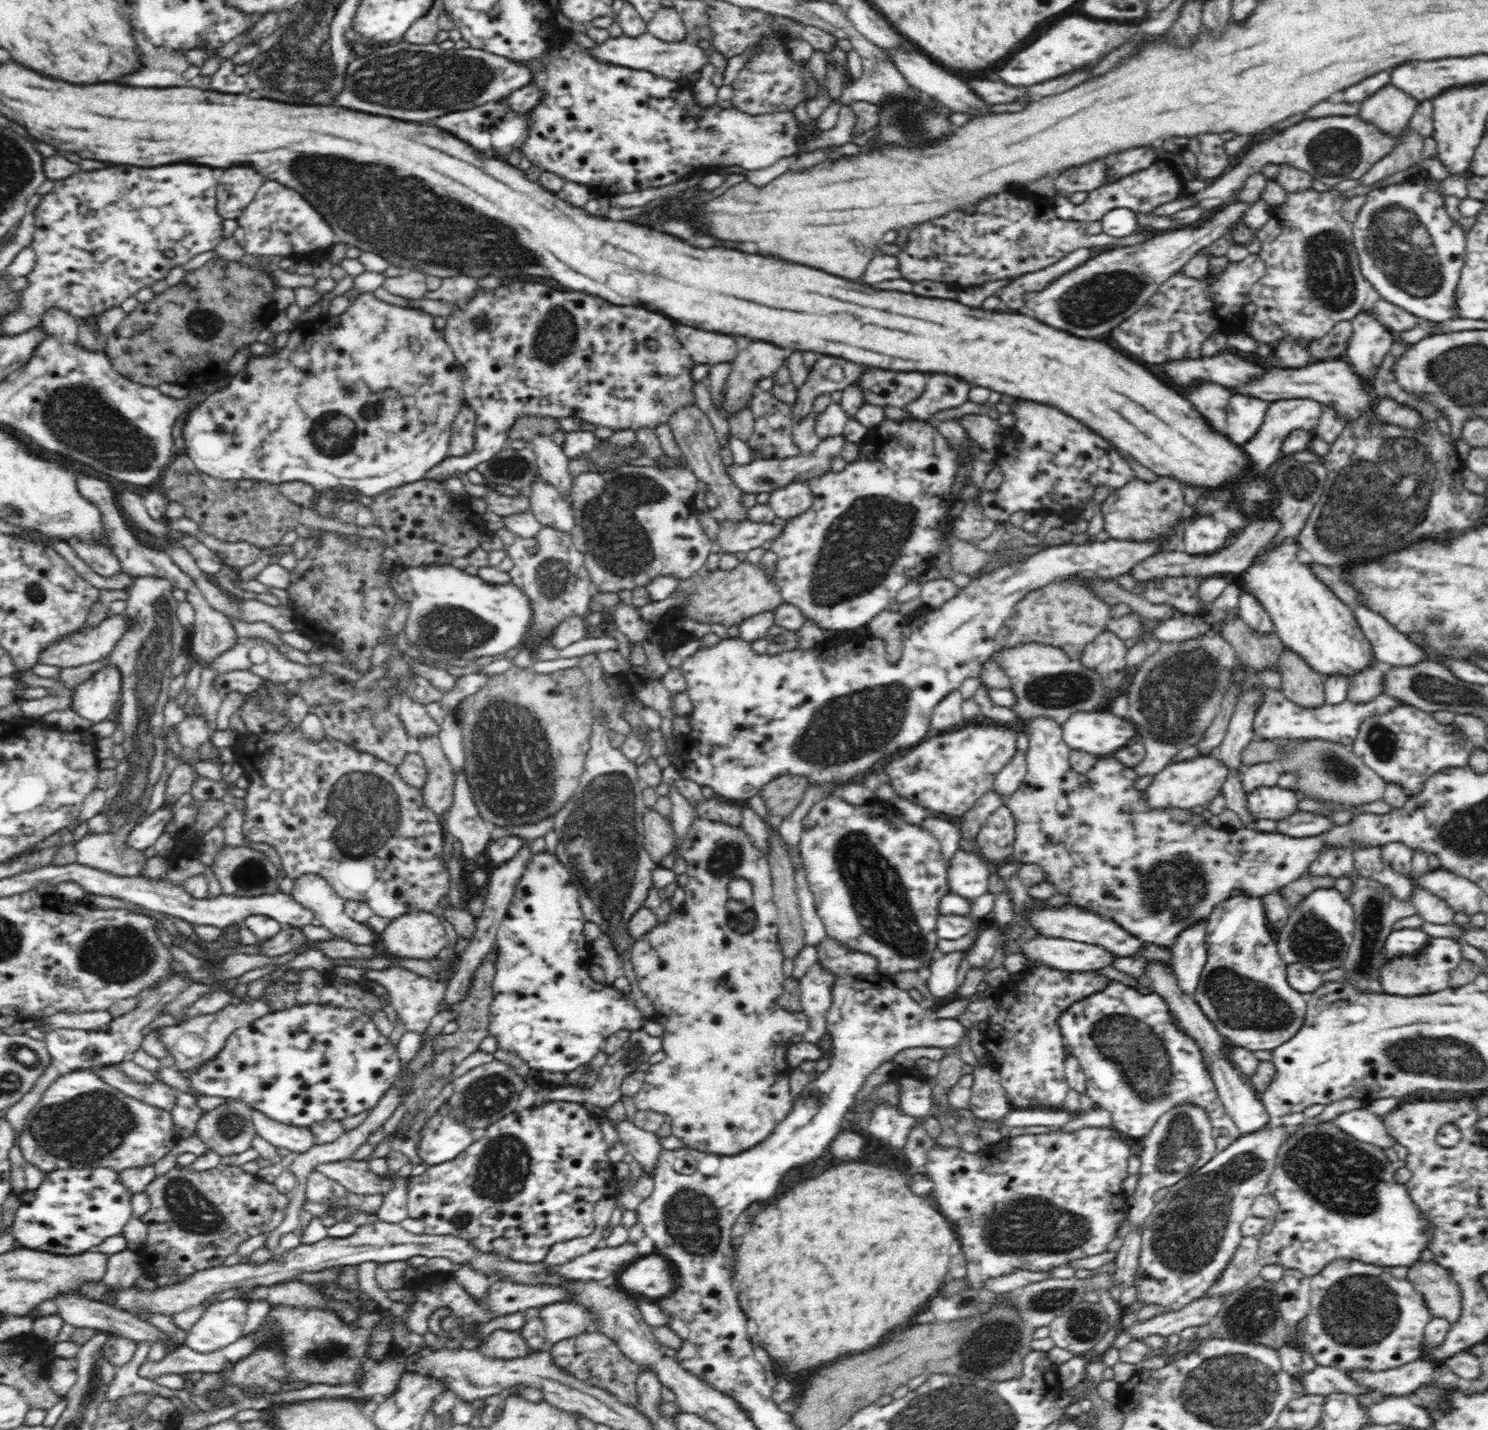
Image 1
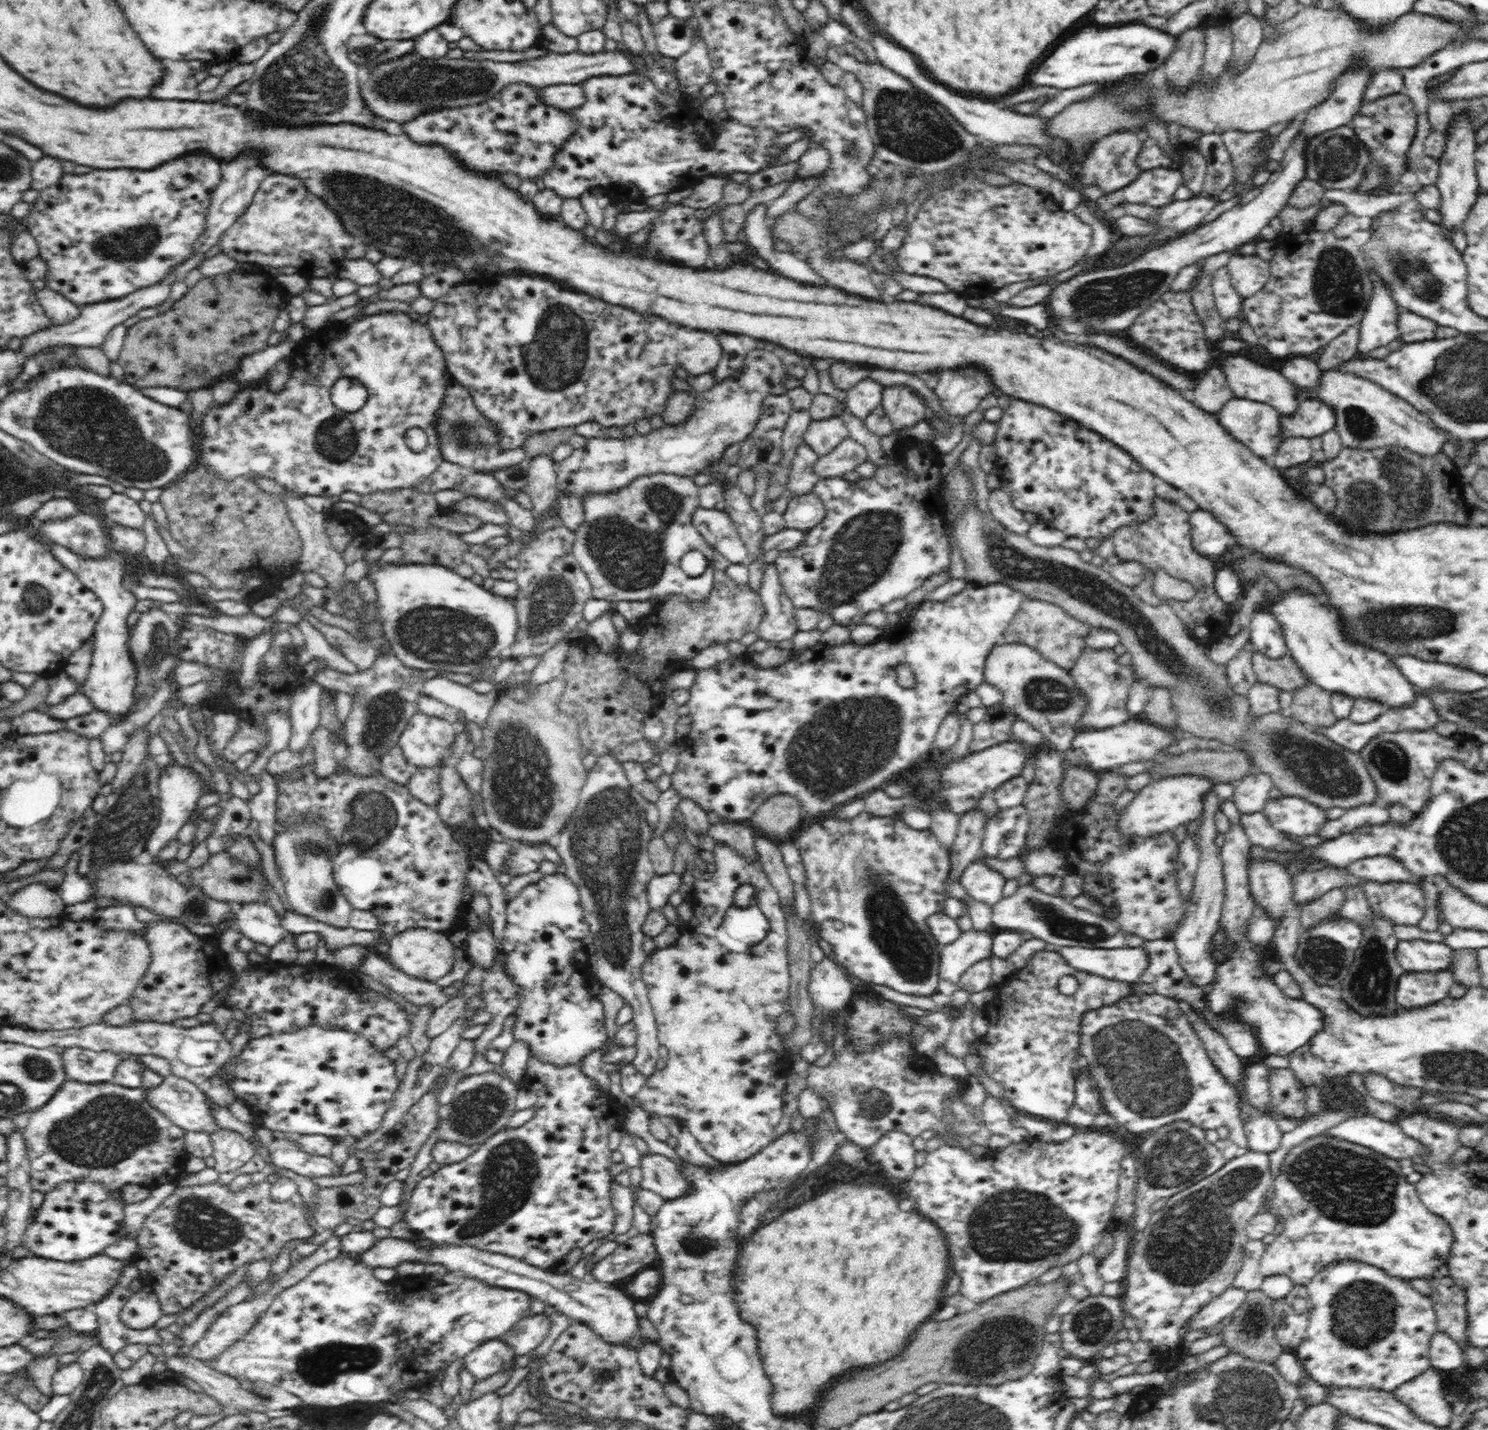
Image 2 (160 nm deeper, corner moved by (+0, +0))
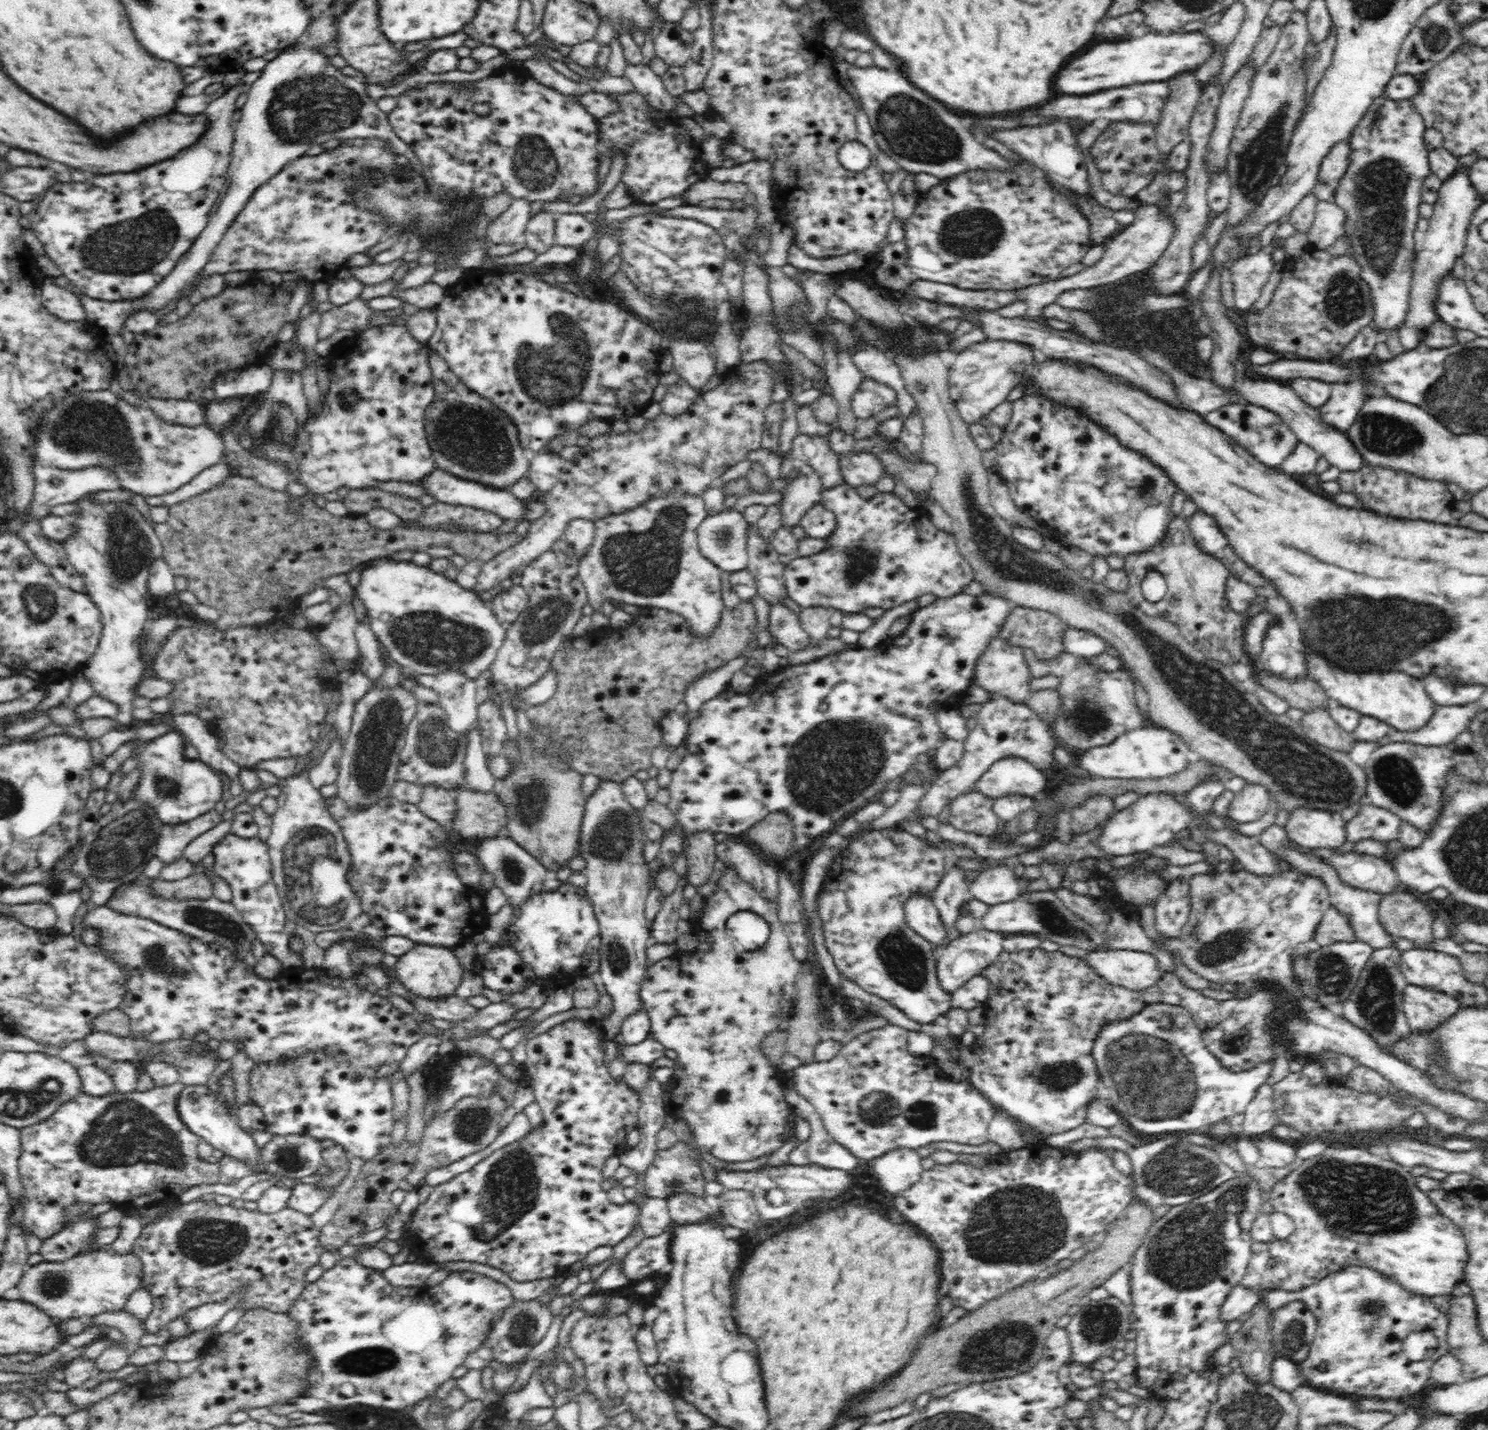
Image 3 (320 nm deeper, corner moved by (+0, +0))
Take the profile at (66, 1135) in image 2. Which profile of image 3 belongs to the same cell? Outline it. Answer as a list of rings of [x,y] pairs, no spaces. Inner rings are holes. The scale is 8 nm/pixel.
[[[178,1081],[144,1092],[116,1092],[108,1096],[92,1096],[82,1091],[70,1102],[62,1104],[50,1118],[20,1129],[21,1156],[18,1167],[25,1190],[23,1223],[26,1228],[40,1240],[46,1240],[62,1230],[62,1224],[68,1218],[66,1208],[70,1208],[74,1202],[110,1202],[114,1208],[126,1212],[140,1206],[172,1202],[189,1188],[219,1182],[219,1164],[200,1160],[197,1148],[202,1140],[178,1115],[176,1102],[184,1086]]]

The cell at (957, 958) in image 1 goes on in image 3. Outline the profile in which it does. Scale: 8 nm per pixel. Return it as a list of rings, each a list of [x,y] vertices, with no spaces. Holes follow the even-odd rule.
[[[981,929],[975,933],[960,934],[958,938],[950,942],[946,947],[938,948],[935,958],[937,960],[937,977],[940,986],[946,992],[951,993],[960,988],[964,982],[968,982],[972,976],[981,974],[983,967],[991,965],[1002,954],[1004,935],[1003,933]]]

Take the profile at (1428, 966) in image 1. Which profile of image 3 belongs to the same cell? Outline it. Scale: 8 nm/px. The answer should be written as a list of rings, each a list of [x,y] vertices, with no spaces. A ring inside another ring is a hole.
[[[1413,984],[1404,988],[1402,1005],[1411,1032],[1434,1030],[1460,1008],[1455,998]]]

